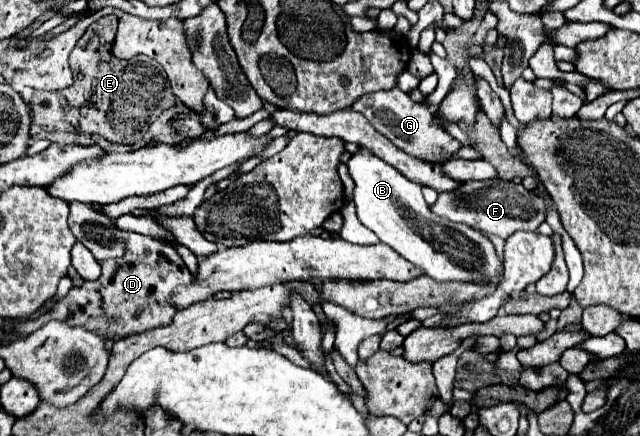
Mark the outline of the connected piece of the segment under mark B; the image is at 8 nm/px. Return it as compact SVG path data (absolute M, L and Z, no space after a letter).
M358 148L346 162L348 174L354 180L354 206L358 220L372 230L380 242L394 248L408 262L420 266L424 274L438 282L480 282L496 280L496 270L502 262L496 256L492 242L466 224L456 224L436 216L424 202L422 188L404 178L368 148Z

